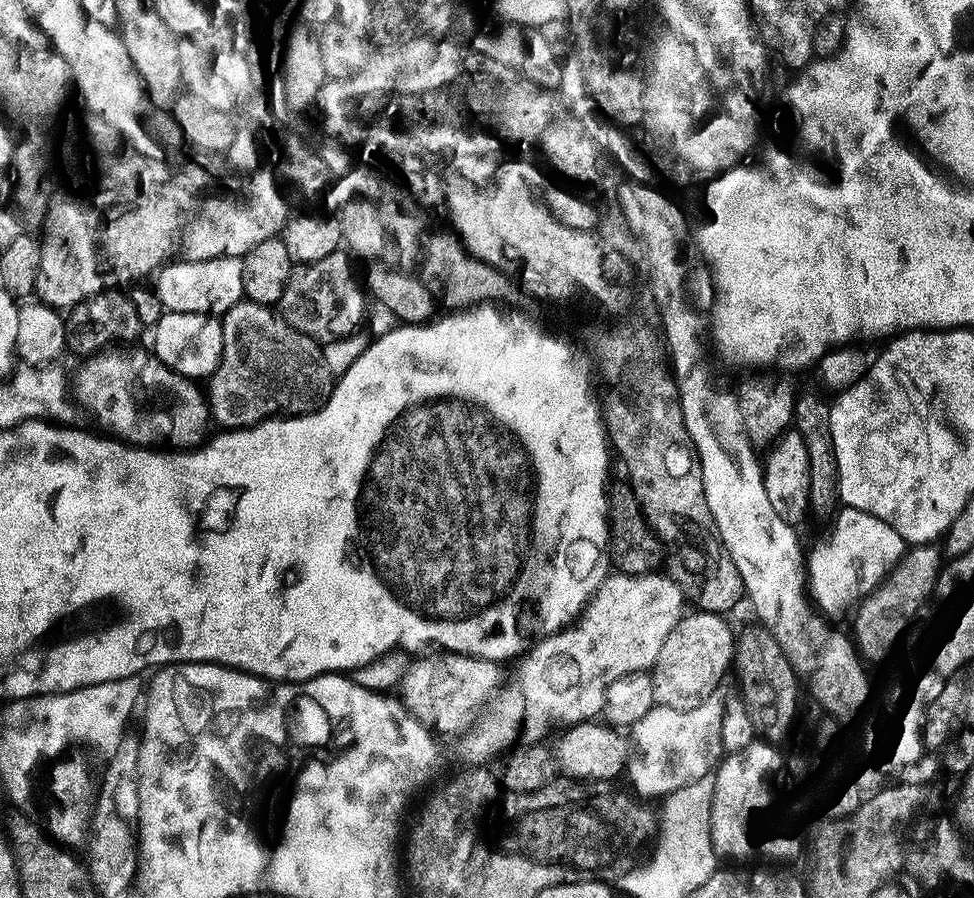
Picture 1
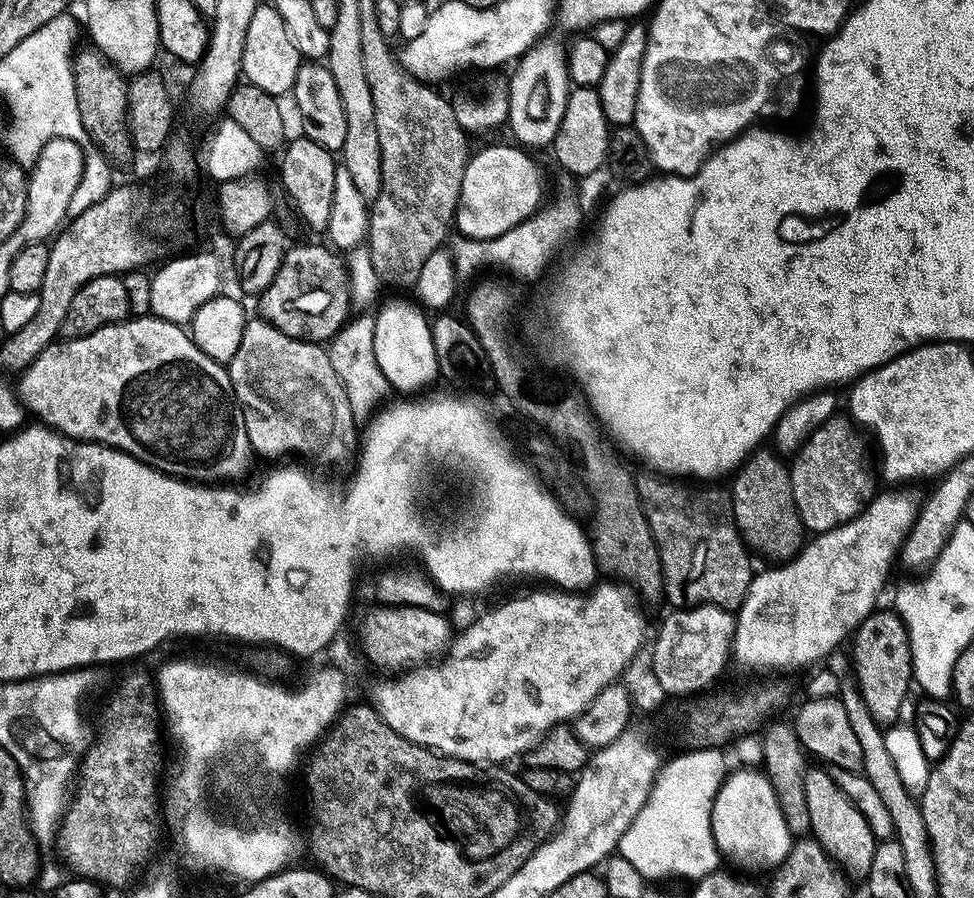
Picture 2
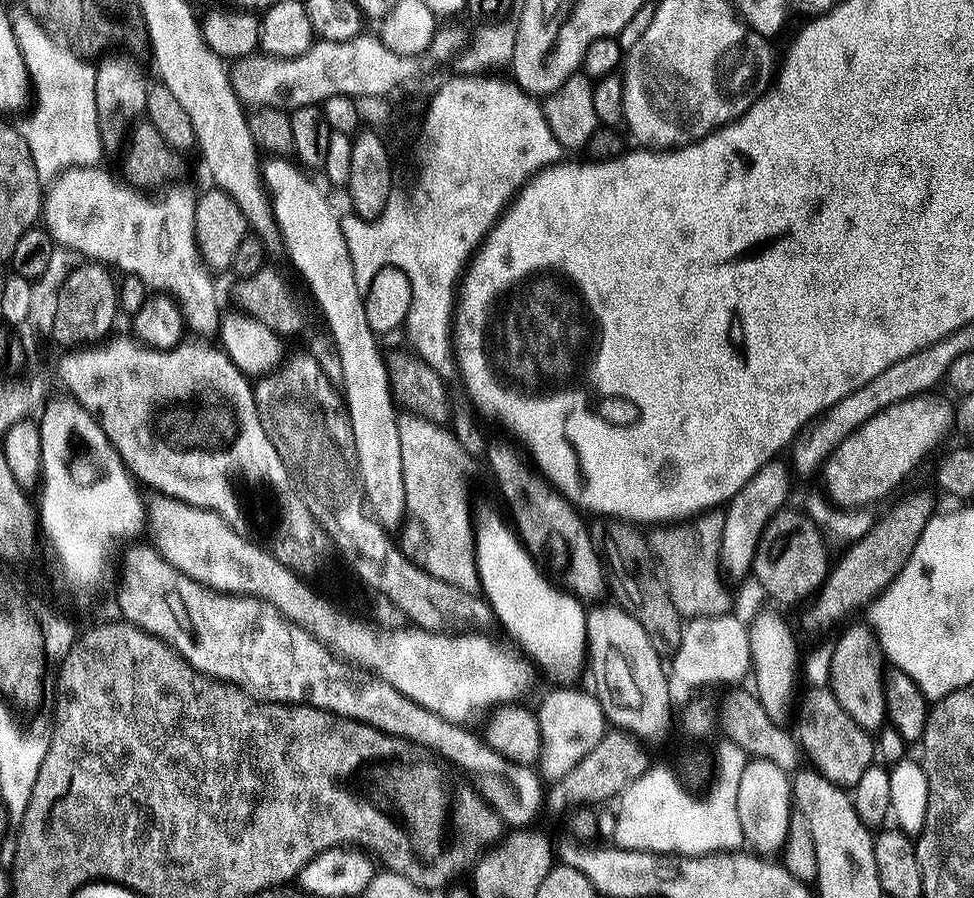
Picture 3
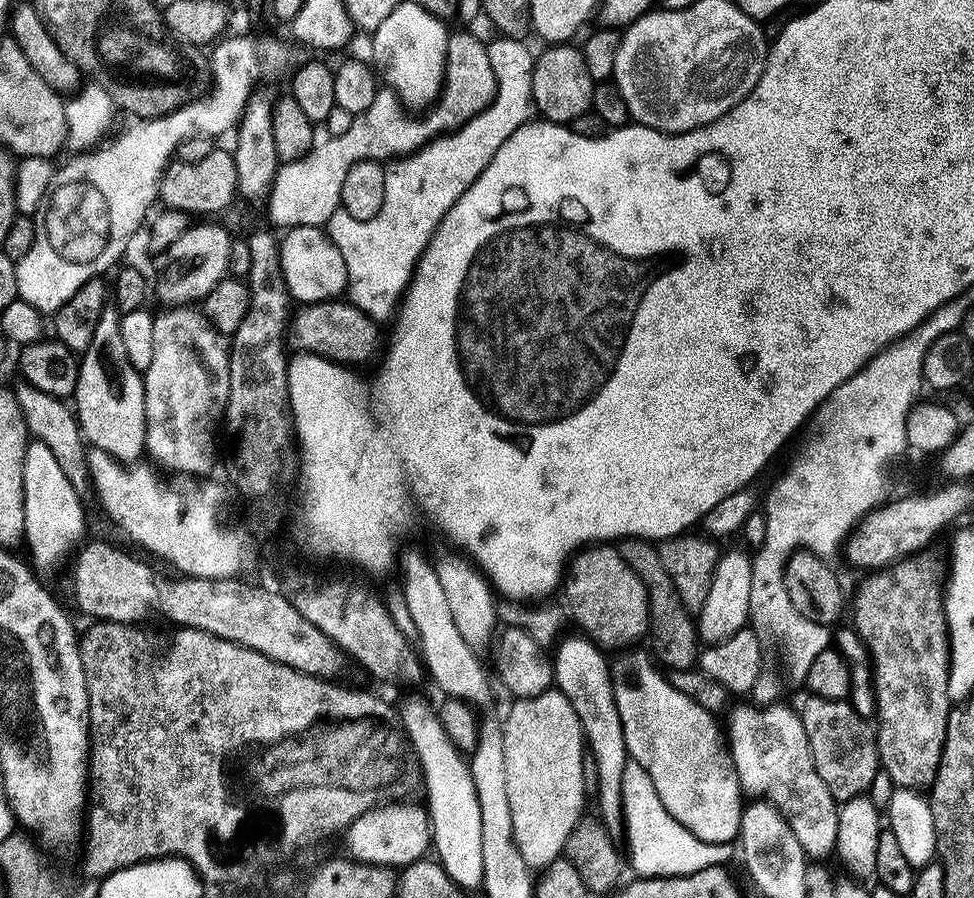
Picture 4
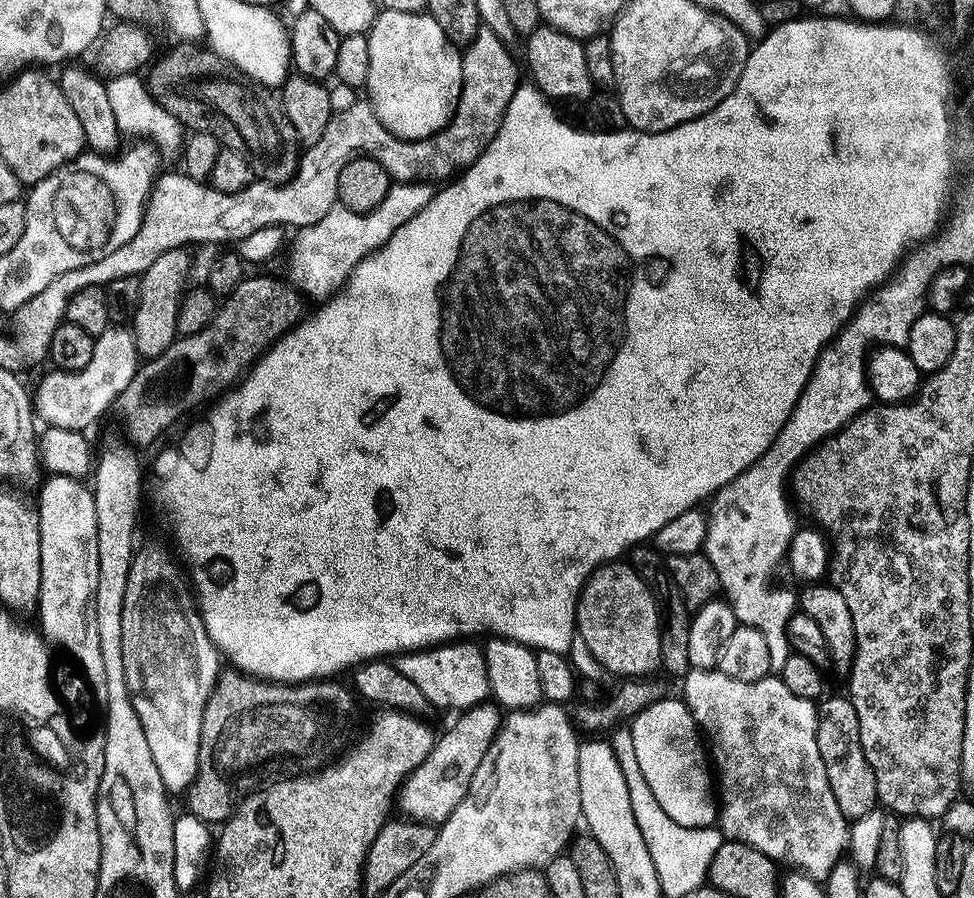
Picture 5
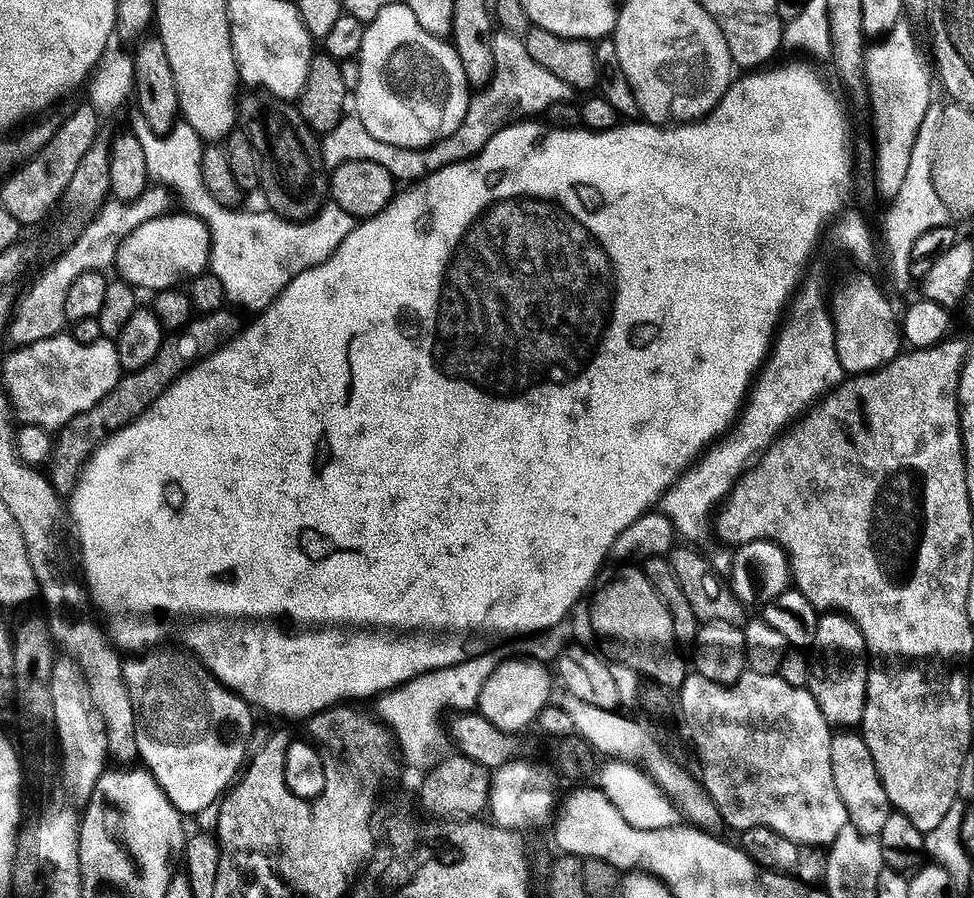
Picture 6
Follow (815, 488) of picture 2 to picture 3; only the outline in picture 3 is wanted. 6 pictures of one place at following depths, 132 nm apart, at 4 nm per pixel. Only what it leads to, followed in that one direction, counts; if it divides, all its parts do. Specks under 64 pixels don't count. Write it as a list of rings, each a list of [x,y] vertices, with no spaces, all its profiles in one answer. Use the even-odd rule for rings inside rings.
[[[929,395],[913,396],[910,400],[904,400],[900,404],[890,406],[882,414],[870,418],[866,426],[862,426],[857,432],[850,434],[822,469],[824,476],[824,488],[827,499],[835,507],[841,510],[868,510],[879,500],[884,500],[920,463],[924,460],[924,444],[936,444],[944,439],[952,428],[952,423],[957,423],[957,409],[951,408],[944,400],[930,400]]]

